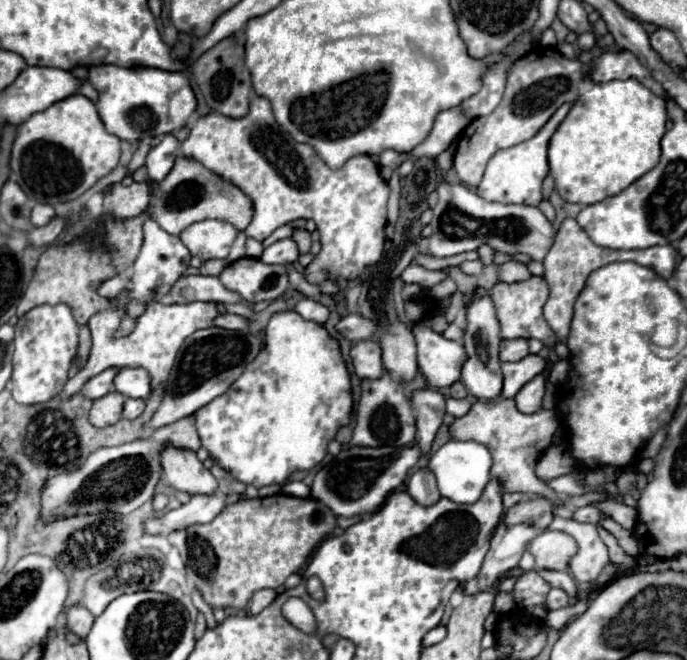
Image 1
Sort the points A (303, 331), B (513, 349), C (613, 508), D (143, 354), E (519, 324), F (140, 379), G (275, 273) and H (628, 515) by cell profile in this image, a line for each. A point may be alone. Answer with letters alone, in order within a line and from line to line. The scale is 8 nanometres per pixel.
A
B
C H
D
E
F
G

